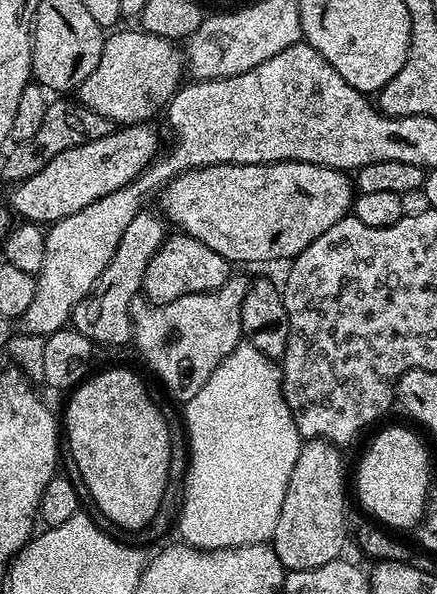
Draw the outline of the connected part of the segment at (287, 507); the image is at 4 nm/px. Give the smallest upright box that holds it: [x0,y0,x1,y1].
[273,439,347,570]

